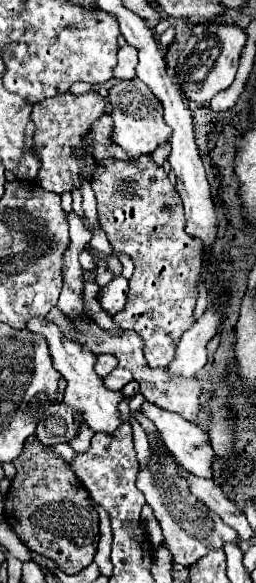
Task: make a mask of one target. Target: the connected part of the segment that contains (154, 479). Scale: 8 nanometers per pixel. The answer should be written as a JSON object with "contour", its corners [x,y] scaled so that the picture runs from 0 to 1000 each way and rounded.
{"contour":[[[590,786],[582,806],[551,803],[535,816],[535,837],[551,837],[551,844],[566,847],[566,861],[598,871],[605,889],[629,899],[637,923],[652,926],[676,950],[676,964],[707,971],[746,971],[824,940],[863,940],[871,933],[934,930],[926,913],[871,899],[871,892],[848,882],[832,882],[730,840],[730,827],[707,823],[707,816],[691,816],[684,799],[621,799]]]}

